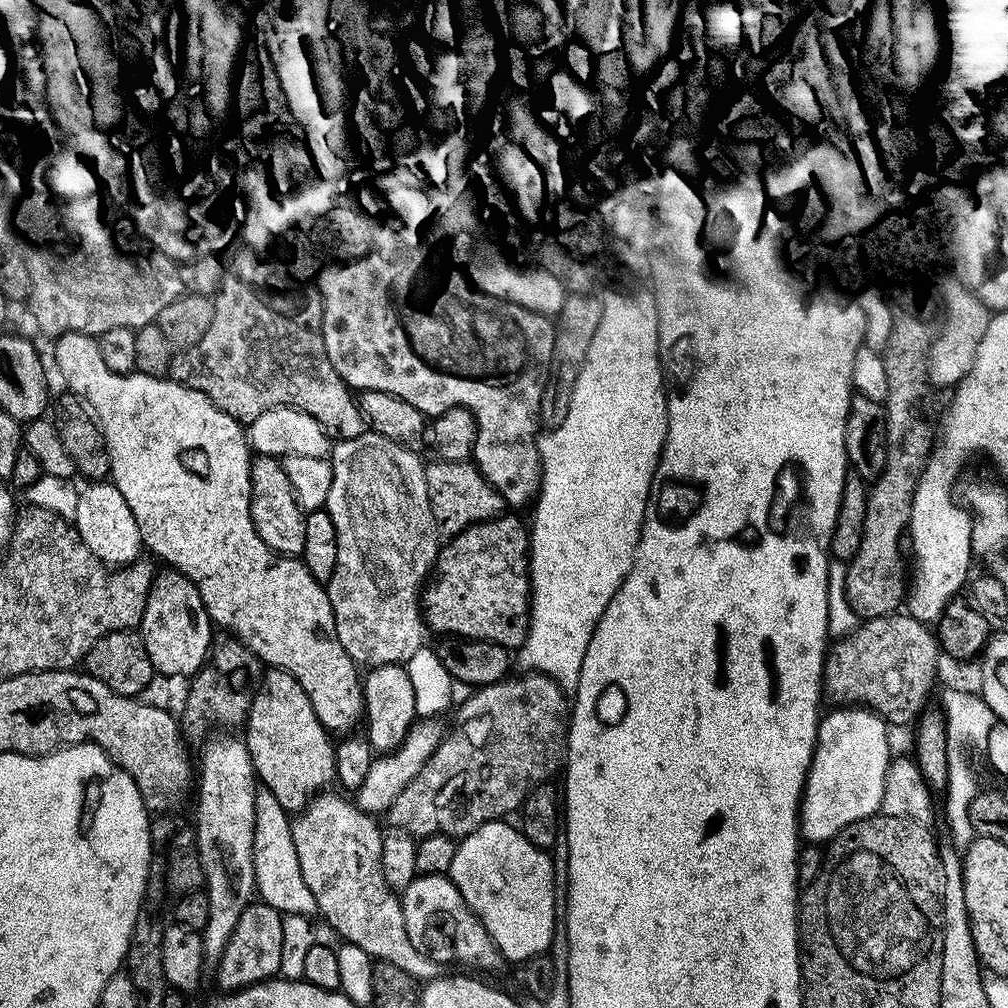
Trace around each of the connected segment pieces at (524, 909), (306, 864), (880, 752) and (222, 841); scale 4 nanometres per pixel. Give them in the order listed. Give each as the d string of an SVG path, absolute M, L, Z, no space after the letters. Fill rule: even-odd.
M507 819L491 820L457 843L450 878L458 886L470 910L492 935L505 961L523 962L531 956L547 953L552 947L552 935L558 931L556 918L556 883L552 856L545 849L535 848L523 831Z
M332 790L317 795L308 803L308 807L292 820L292 837L294 850L298 850L298 866L302 866L302 878L306 878L306 886L310 886L310 894L314 894L317 911L324 920L337 932L341 941L362 946L373 961L385 960L398 970L406 970L417 982L427 982L437 975L438 965L430 958L418 954L414 946L410 946L410 937L406 935L406 922L402 918L400 897L386 882L382 866L382 850L384 836L382 828L375 824L369 813L361 811L351 799L343 800L335 796Z
M836 706L831 710L818 725L816 752L800 798L798 832L809 845L831 842L846 826L880 812L890 763L890 728L877 712L859 706Z
M236 734L216 736L204 748L204 761L198 764L198 784L200 780L200 797L196 800L196 854L200 857L200 869L204 872L203 891L208 897L210 916L204 927L202 939L204 954L208 958L219 958L224 953L226 942L230 942L230 934L234 934L234 926L242 910L247 908L254 896L256 875L252 861L252 831L256 825L256 793L257 783L254 781L252 759L243 739Z

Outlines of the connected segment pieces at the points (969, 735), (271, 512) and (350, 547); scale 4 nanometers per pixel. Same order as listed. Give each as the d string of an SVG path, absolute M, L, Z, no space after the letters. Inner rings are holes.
M947 690L942 692L942 715L947 730L947 782L944 788L946 794L946 820L950 828L950 842L955 846L957 852L963 853L975 840L975 832L970 823L970 802L976 797L980 785L976 782L976 776L972 764L968 758L968 746L980 747L987 741L990 730L998 722L993 711L990 710L979 694Z
M257 455L250 470L250 486L250 514L258 538L262 538L262 542L266 542L266 546L270 546L270 550L274 550L279 556L303 557L306 546L306 513L296 501L283 463L275 456Z
M371 430L362 433L358 438L333 443L330 448L333 480L330 482L326 511L334 522L334 530L338 530L338 566L334 566L334 574L326 582L326 587L330 606L334 610L334 626L338 630L338 642L342 642L342 650L346 650L346 654L350 654L350 658L356 661L357 665L368 664L369 669L377 668L383 664L404 664L419 647L426 644L426 638L424 638L426 625L422 615L422 589L425 587L430 573L436 567L438 533L432 513L432 503L428 497L426 478L424 477L426 464L425 461L420 461L415 456L416 454L413 449L402 446L398 442Z

